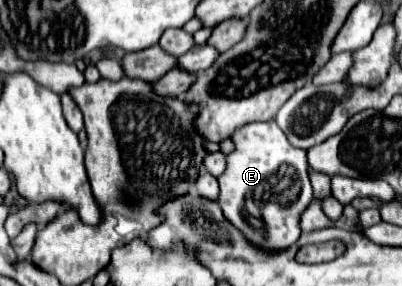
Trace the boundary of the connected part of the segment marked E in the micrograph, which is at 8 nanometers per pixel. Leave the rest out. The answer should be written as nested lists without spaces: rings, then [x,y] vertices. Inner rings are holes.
[[[274,120],[250,122],[232,134],[234,150],[226,154],[226,170],[218,178],[218,202],[224,216],[254,244],[276,250],[300,236],[300,214],[312,202],[306,152],[288,144]]]

